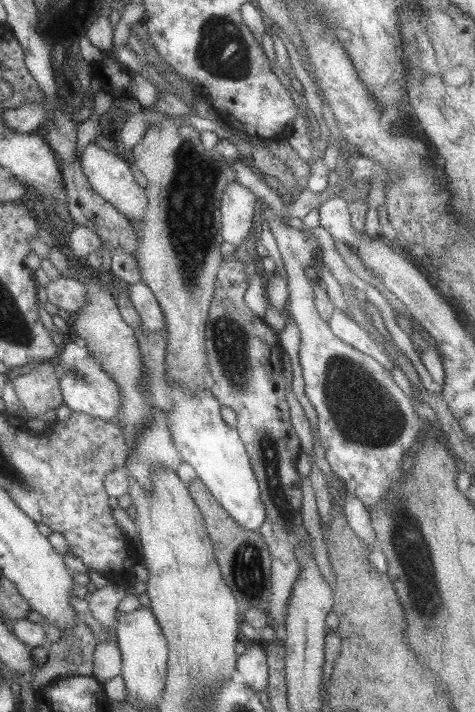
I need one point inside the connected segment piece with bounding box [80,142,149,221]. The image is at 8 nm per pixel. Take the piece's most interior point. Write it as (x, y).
(109, 175)

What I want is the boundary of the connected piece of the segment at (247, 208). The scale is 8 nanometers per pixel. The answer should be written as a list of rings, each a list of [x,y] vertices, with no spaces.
[[[232,181],[226,185],[221,199],[223,240],[238,247],[254,226],[254,206],[258,198],[250,188]]]

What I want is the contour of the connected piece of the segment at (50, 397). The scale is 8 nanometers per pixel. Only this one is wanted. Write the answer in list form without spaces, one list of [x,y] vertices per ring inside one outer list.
[[[50,361],[36,364],[36,367],[29,374],[17,376],[11,380],[11,383],[20,400],[20,405],[26,409],[26,412],[32,419],[42,419],[50,410],[56,410],[63,404],[56,368]]]

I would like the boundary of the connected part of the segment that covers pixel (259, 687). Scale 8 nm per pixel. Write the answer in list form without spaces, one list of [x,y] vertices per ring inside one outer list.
[[[261,641],[248,643],[244,654],[238,655],[237,671],[242,680],[258,694],[269,685],[269,660]]]

